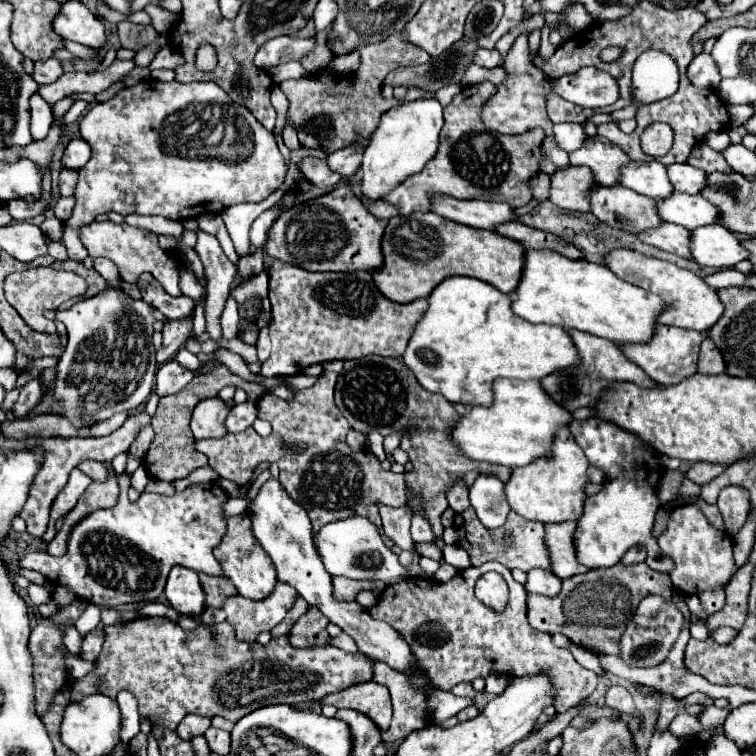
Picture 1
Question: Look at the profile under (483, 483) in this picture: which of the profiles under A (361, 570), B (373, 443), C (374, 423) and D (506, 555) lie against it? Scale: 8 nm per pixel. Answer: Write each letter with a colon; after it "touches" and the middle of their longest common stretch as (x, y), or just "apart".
A: apart
B: apart
C: touches (487, 472)
D: touches (486, 526)

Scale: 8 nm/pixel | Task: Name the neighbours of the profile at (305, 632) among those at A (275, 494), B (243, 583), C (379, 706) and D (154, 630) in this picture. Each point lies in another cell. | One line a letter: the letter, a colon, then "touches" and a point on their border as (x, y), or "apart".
A: touches (319, 611)
B: apart
C: apart
D: touches (304, 647)

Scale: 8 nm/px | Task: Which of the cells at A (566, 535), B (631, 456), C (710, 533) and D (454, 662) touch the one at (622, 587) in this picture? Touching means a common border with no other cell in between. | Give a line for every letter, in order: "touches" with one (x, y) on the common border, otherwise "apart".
A: touches (575, 574)
B: touches (654, 570)
C: touches (670, 581)
D: touches (529, 621)

